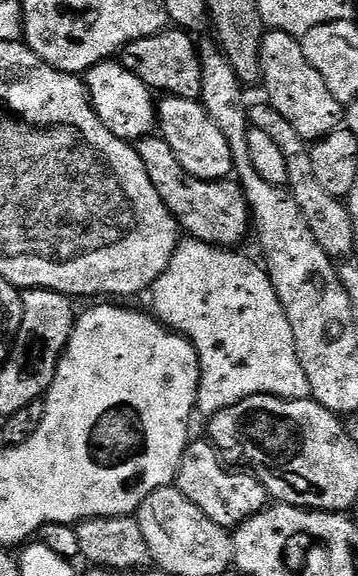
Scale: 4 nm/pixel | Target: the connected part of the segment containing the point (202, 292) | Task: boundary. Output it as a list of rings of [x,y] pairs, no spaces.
[[[185,237],[176,243],[168,266],[150,288],[155,317],[176,333],[183,334],[198,352],[200,386],[196,389],[196,410],[204,416],[217,414],[255,394],[308,398],[312,392],[310,380],[306,380],[306,372],[302,372],[298,360],[290,320],[286,320],[286,312],[274,292],[272,277],[263,265],[255,266],[250,259],[236,253],[240,252]]]

